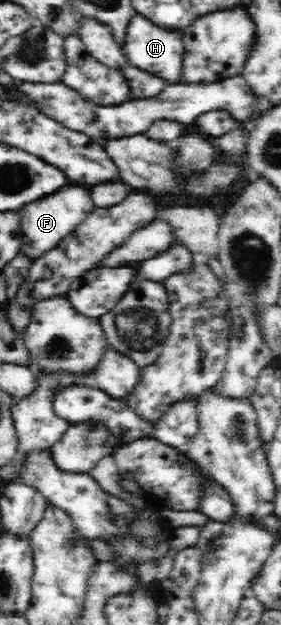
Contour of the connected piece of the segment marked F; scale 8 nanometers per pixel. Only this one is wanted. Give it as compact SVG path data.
M86 185L63 187L61 191L45 197L37 203L29 203L29 207L23 207L20 210L24 227L24 242L21 252L26 253L33 261L37 257L41 257L45 251L53 249L65 235L75 231L76 227L95 209L89 187Z

